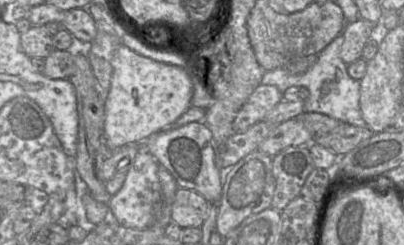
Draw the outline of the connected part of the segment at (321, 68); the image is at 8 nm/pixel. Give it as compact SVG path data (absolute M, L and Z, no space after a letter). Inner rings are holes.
M343 33L335 37L318 53L316 61L305 73L292 74L285 67L265 71L261 84L276 86L282 93L291 86L306 87L309 90L309 97L304 100L305 112L323 113L345 124L368 127L361 115L360 81L350 77L347 72L347 65L341 59L343 40ZM322 88L328 88L326 94L322 92Z

